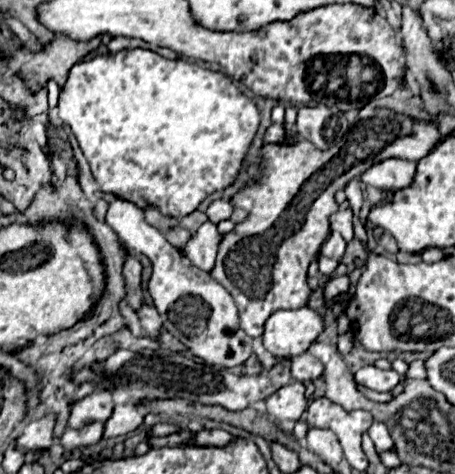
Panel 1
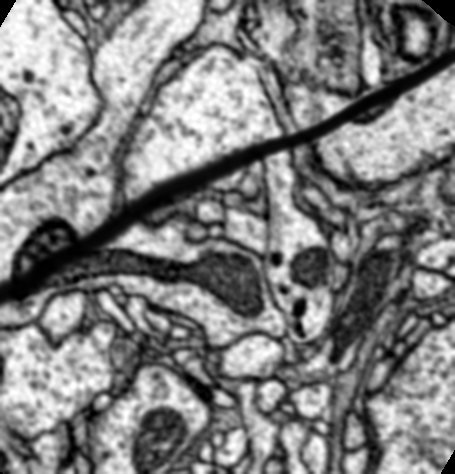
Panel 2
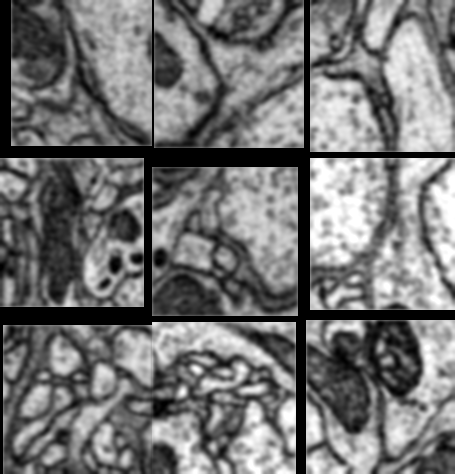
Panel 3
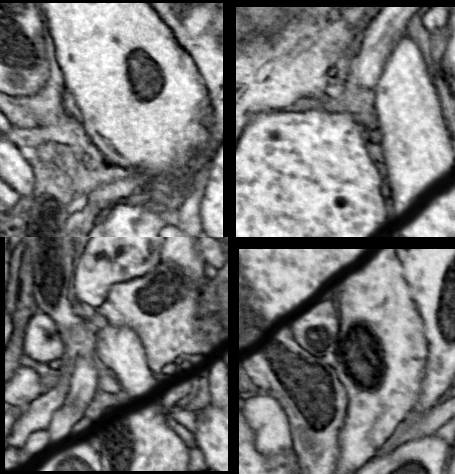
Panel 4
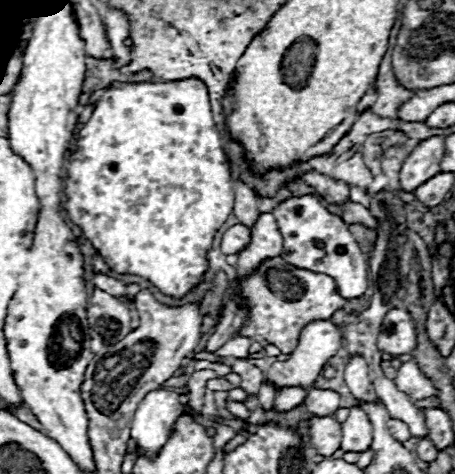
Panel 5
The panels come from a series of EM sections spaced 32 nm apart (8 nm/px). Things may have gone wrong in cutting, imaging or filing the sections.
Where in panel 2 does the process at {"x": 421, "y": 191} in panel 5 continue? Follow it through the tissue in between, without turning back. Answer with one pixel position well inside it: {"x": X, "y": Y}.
{"x": 426, "y": 285}

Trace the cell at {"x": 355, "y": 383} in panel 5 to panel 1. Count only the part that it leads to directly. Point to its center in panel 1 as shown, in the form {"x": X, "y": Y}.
{"x": 305, "y": 368}

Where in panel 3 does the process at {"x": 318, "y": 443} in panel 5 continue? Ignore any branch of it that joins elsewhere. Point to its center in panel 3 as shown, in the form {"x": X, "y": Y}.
{"x": 127, "y": 456}

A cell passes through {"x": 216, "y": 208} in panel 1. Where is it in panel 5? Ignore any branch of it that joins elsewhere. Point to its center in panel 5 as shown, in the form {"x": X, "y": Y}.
{"x": 235, "y": 238}

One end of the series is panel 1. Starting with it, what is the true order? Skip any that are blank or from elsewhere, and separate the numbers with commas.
1, 2, 3, 4, 5

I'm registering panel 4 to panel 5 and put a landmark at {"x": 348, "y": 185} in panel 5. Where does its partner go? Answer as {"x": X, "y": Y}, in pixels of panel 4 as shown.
{"x": 86, "y": 196}

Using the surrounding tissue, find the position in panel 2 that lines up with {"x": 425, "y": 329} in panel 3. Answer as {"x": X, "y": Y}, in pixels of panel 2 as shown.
{"x": 29, "y": 218}

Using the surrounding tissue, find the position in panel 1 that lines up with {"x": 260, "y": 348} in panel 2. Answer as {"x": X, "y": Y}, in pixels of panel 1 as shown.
{"x": 283, "y": 330}

